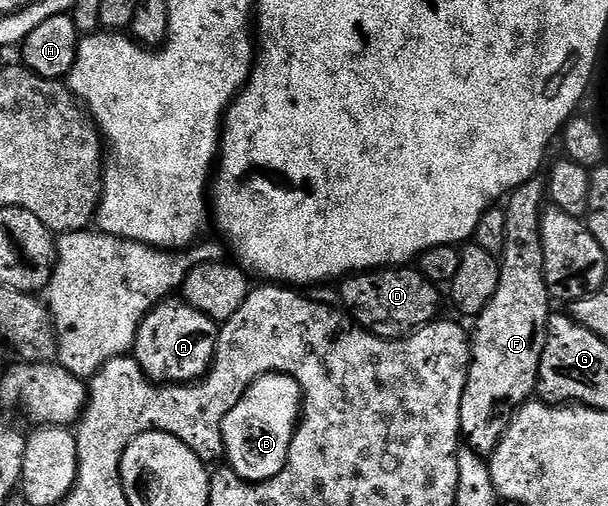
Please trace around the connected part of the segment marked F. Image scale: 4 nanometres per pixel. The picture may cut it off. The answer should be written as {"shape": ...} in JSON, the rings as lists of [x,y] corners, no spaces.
{"shape":[[[543,179],[527,180],[506,200],[506,242],[500,261],[498,291],[490,306],[475,317],[476,333],[470,336],[472,361],[460,407],[460,434],[467,447],[491,457],[508,428],[508,421],[533,399],[540,377],[542,350],[548,337],[550,297],[544,277],[540,217],[546,207]]]}

